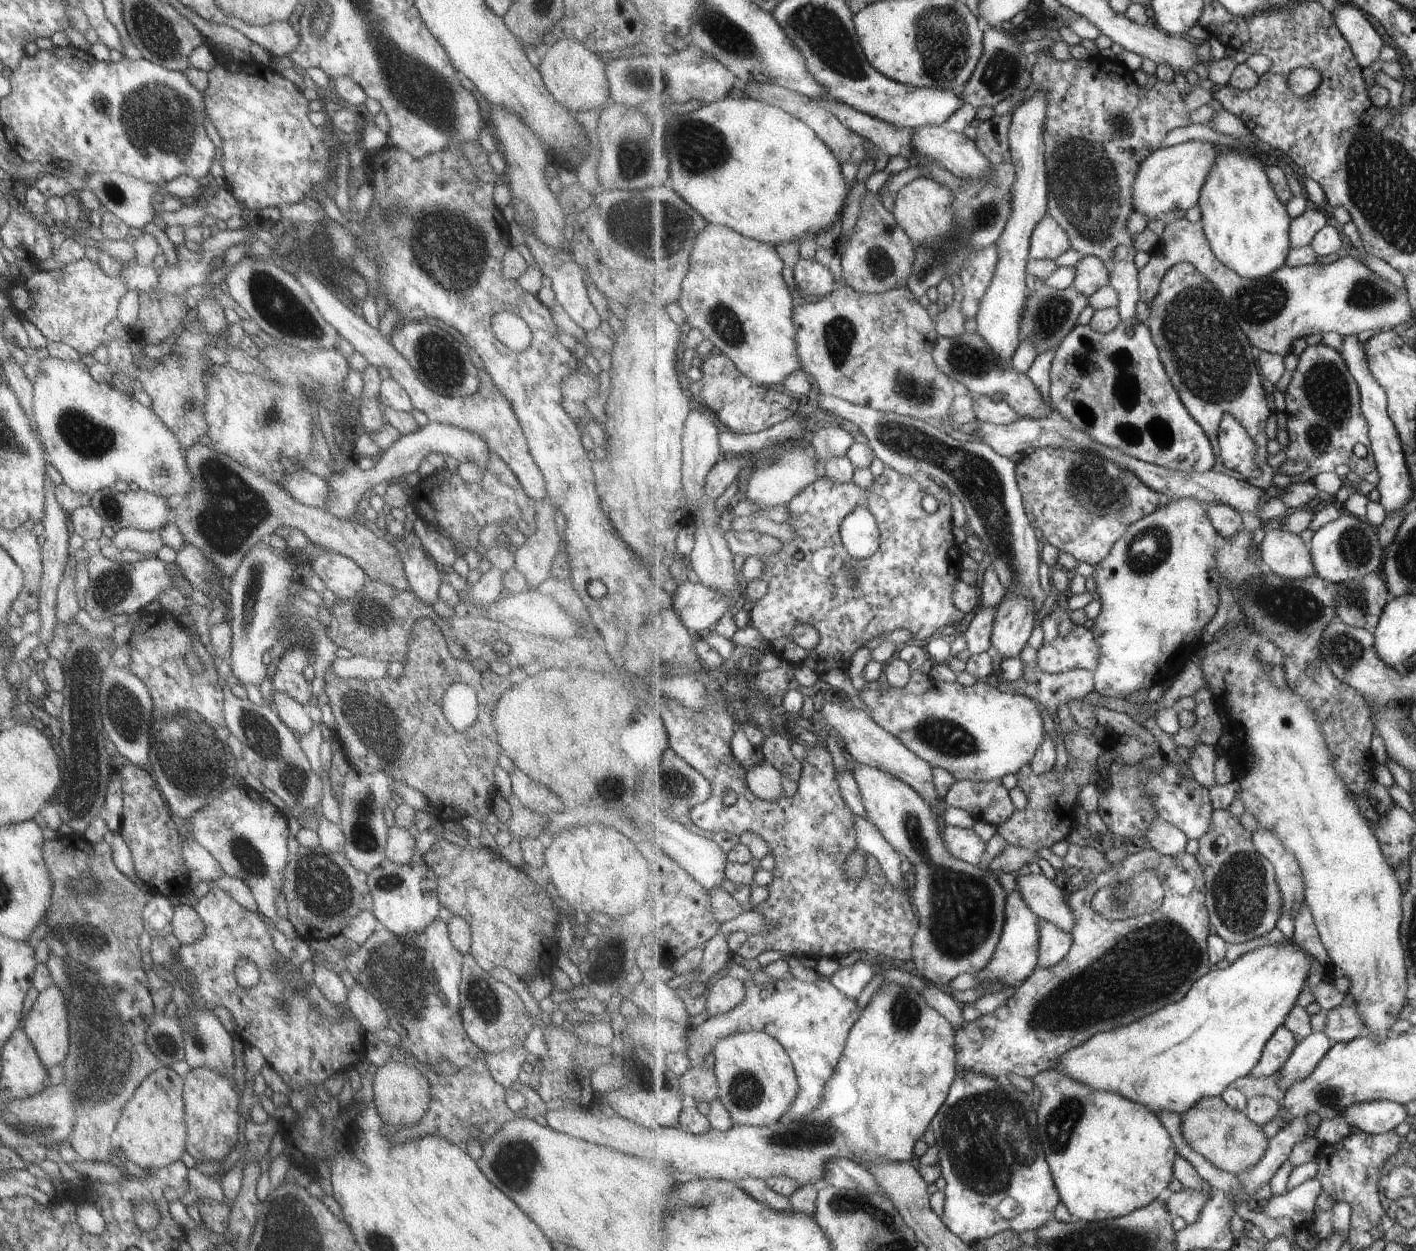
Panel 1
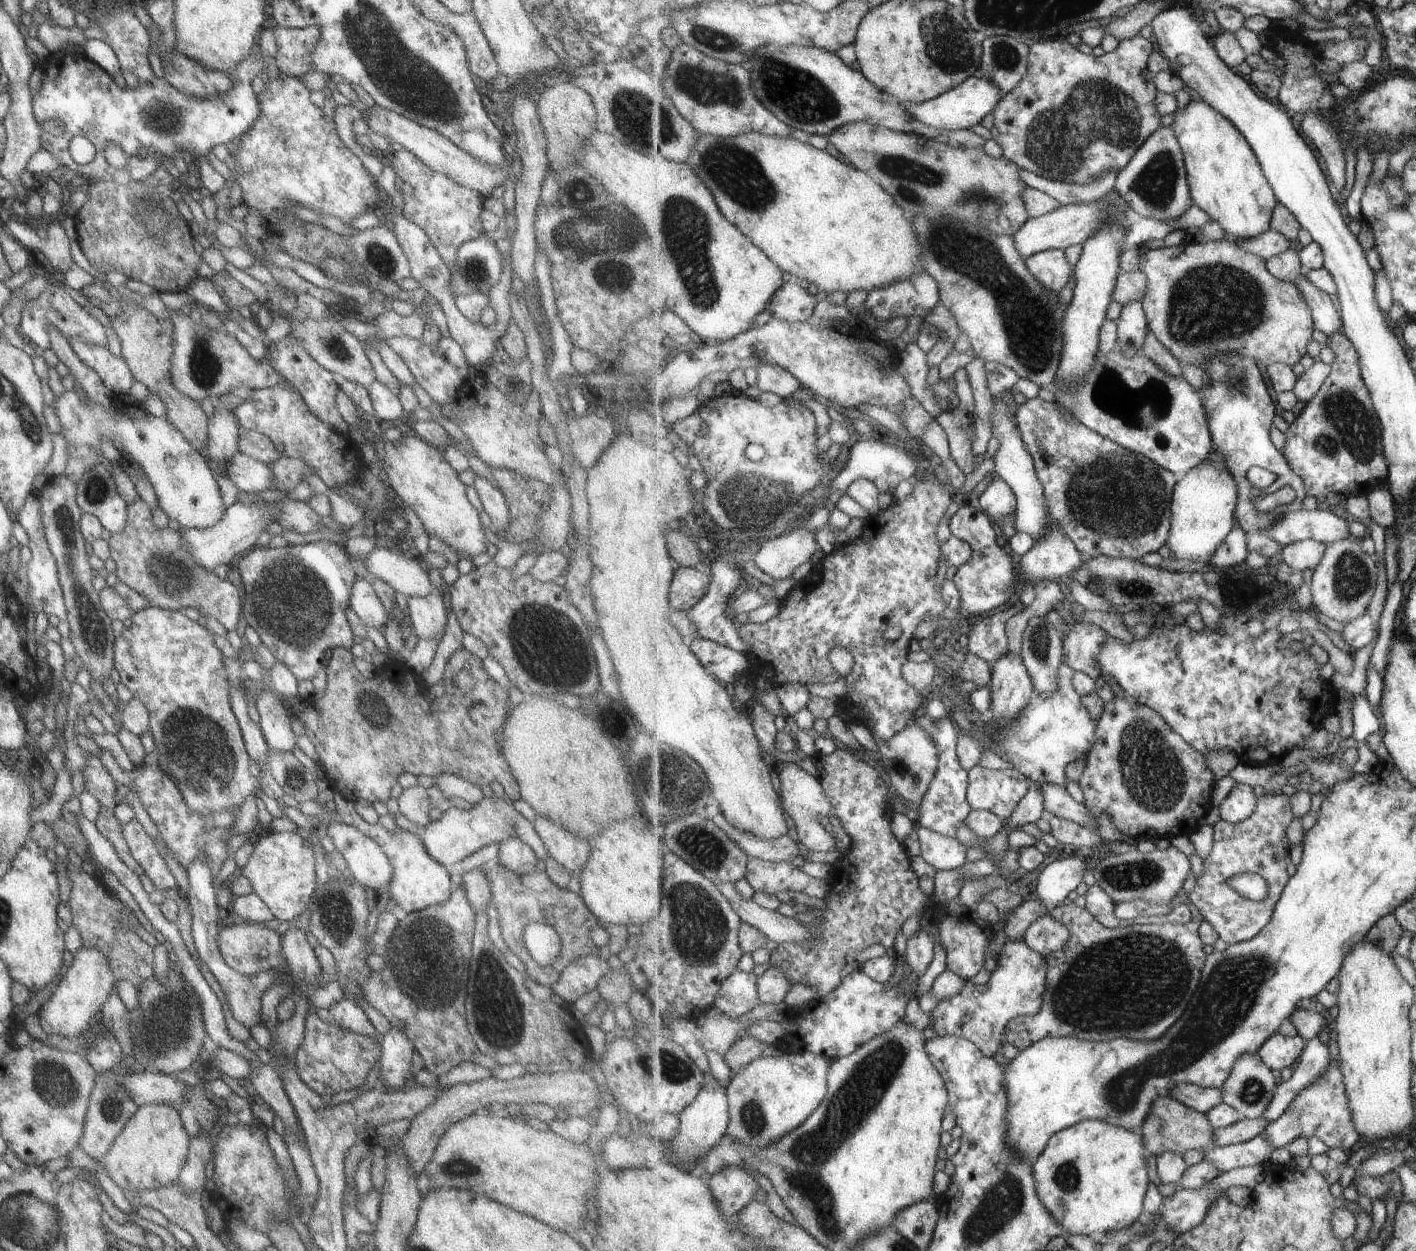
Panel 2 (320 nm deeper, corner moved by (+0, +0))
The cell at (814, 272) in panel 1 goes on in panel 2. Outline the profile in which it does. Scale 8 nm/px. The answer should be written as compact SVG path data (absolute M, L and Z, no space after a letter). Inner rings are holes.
M791 279L773 295L766 309L777 320L794 323L809 320L815 306L817 300L807 292L805 283Z

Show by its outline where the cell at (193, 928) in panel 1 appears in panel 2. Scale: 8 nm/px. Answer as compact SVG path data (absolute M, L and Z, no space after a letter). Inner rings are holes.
M237 920L234 924L220 929L216 943L223 962L240 975L254 975L267 969L274 969L279 973L284 970L284 958L279 950L280 936L262 923Z

